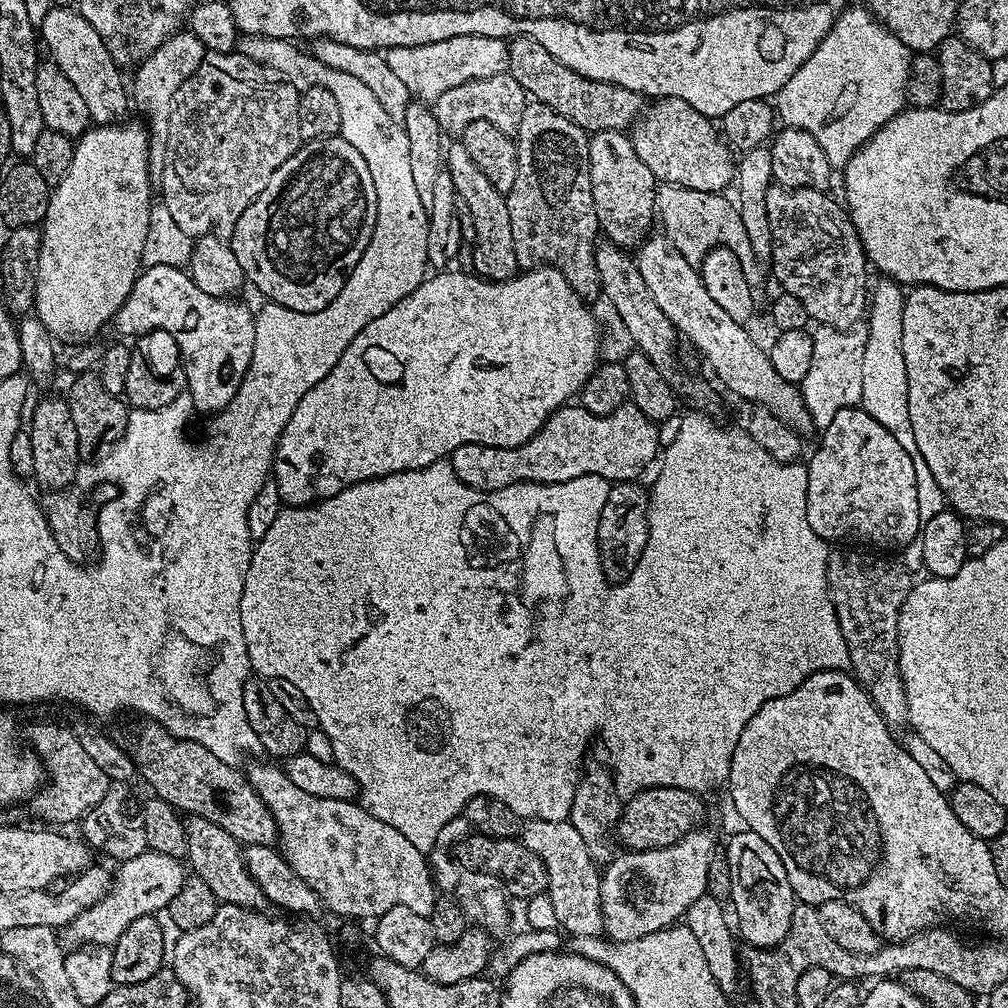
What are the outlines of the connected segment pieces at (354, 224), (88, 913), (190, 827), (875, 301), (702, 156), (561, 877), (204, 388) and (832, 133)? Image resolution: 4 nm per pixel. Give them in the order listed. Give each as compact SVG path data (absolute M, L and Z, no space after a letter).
M337 134L302 143L298 151L286 159L282 166L279 166L278 170L274 172L274 176L270 178L270 182L267 183L266 188L258 194L252 205L238 218L230 243L234 250L234 258L238 258L238 266L242 266L244 271L245 281L249 285L253 284L265 296L263 298L265 301L281 304L290 310L298 310L299 312L317 312L330 306L330 302L334 302L334 298L338 298L346 278L352 273L354 266L358 266L358 258L362 258L366 246L370 246L372 241L377 214L378 202L374 194L374 178L370 178L366 158L362 158L362 154L358 154L358 150L354 150L354 146L350 146L350 142L346 142Z
M152 851L138 854L134 858L123 861L115 869L114 883L108 889L108 893L94 906L82 910L66 928L66 934L80 946L111 946L116 939L134 922L134 918L143 916L156 916L156 914L167 909L169 902L182 890L186 879L186 868L179 859L166 857Z
M188 816L184 820L186 846L188 847L186 864L194 871L195 879L206 882L210 890L214 890L220 904L233 904L243 908L260 910L265 907L264 891L256 885L250 870L244 864L244 854L240 841L236 840L222 826L214 826L214 822L206 822L206 818Z
M880 278L871 285L870 307L866 312L866 354L862 358L862 398L859 407L874 418L874 422L882 422L894 438L898 438L898 446L910 454L910 462L914 462L914 478L918 482L918 514L921 521L934 518L946 508L942 494L942 486L934 482L934 474L930 474L930 466L926 466L926 458L918 454L918 442L914 442L914 426L910 426L910 406L908 405L908 383L906 382L906 358L902 358L902 310L904 309L905 289L895 280Z
M660 98L649 104L652 105L649 108L647 105L641 111L640 117L632 123L630 135L634 151L637 152L638 158L642 158L642 162L646 162L650 174L654 174L660 184L677 184L690 190L723 193L724 187L727 184L729 187L733 183L737 161L734 159L733 149L726 143L723 135L718 131L717 125L715 128L712 125L715 123L709 117L698 114L698 110L694 110L694 106L681 100Z
M530 820L523 825L522 841L534 854L538 854L544 866L546 866L546 878L548 879L547 894L554 910L558 913L558 922L569 937L572 936L596 936L601 935L604 918L600 915L600 877L601 869L590 858L586 842L582 842L578 830L567 820L550 822L549 820Z
M174 266L144 268L126 302L116 312L114 327L120 332L143 334L161 328L178 342L184 363L184 383L197 413L215 414L238 394L254 350L256 322L253 309L232 298L202 294L187 271Z
M849 6L840 13L818 50L814 50L814 54L810 54L810 58L806 58L798 70L794 70L790 82L786 82L786 86L782 86L782 90L776 93L774 111L787 127L814 134L814 142L818 142L826 154L826 162L830 162L832 169L842 170L852 155L879 128L886 126L890 118L904 111L906 78L912 58L913 53L908 51L908 47L875 19L867 7Z

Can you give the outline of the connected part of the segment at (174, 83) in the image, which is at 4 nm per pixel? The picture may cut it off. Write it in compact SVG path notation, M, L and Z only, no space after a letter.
M177 30L168 36L157 48L148 52L135 65L136 81L131 81L130 96L140 107L143 123L148 129L148 172L153 178L159 178L163 174L164 158L166 156L167 130L170 125L170 112L174 94L178 86L186 82L198 70L198 66L204 60L206 49L204 43L193 34L191 30Z

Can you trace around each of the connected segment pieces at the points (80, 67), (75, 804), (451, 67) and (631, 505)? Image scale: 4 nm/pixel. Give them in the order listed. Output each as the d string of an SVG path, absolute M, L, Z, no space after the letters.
M72 6L49 7L46 18L42 18L38 25L38 36L46 52L48 47L48 52L52 55L49 56L51 63L57 64L62 74L66 74L70 82L74 82L78 94L82 94L88 119L93 125L115 124L127 117L124 115L128 112L128 104L130 108L130 96L126 91L126 80L124 84L123 78L120 77L121 65L116 64L102 36L94 30L90 22L86 22L79 10Z
M36 724L27 729L26 740L40 757L44 765L46 783L34 797L36 812L44 820L57 820L68 824L71 820L79 821L91 808L98 806L110 787L106 774L102 774L93 759L82 750L75 731L71 727L63 728L60 724Z
M459 36L446 38L442 42L430 42L426 46L394 46L383 49L382 55L386 66L390 66L392 73L405 84L409 94L424 102L435 102L439 96L446 94L446 90L462 86L462 82L499 76L508 66L508 45L493 36Z
M616 482L608 489L606 506L598 522L598 550L604 573L609 581L625 580L635 570L636 557L642 554L648 537L648 497L649 489L640 482Z

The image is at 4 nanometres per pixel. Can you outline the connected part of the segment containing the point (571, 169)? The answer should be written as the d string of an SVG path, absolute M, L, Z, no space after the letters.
M528 102L524 105L522 122L516 127L514 136L518 178L514 178L514 186L506 195L510 210L510 234L514 238L517 265L524 270L541 266L557 268L585 302L591 301L591 296L601 295L600 275L594 260L601 231L590 186L589 133L570 122L570 118L555 112L550 106Z

